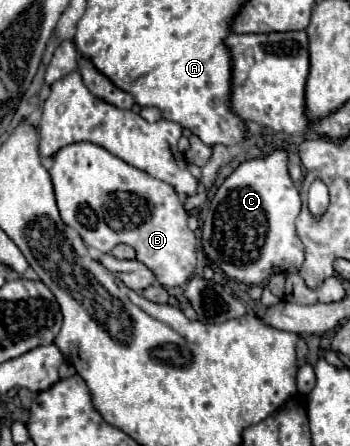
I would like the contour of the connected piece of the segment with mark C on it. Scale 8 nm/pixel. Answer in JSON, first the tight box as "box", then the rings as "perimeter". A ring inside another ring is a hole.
{"box":[203,148,305,284],"perimeter":[[[277,148],[263,158],[251,158],[239,164],[239,168],[219,186],[215,198],[209,204],[207,218],[203,222],[203,248],[207,260],[219,266],[227,276],[233,276],[245,284],[261,284],[271,274],[285,272],[289,268],[301,268],[305,258],[303,242],[295,232],[295,218],[299,216],[299,190],[293,186],[293,180],[287,170],[289,158],[287,150]]]}

